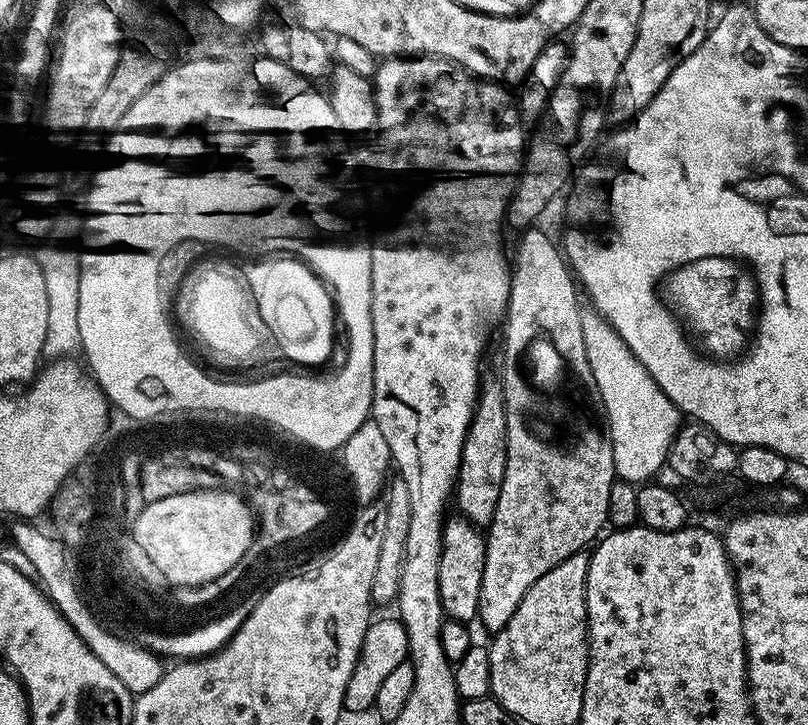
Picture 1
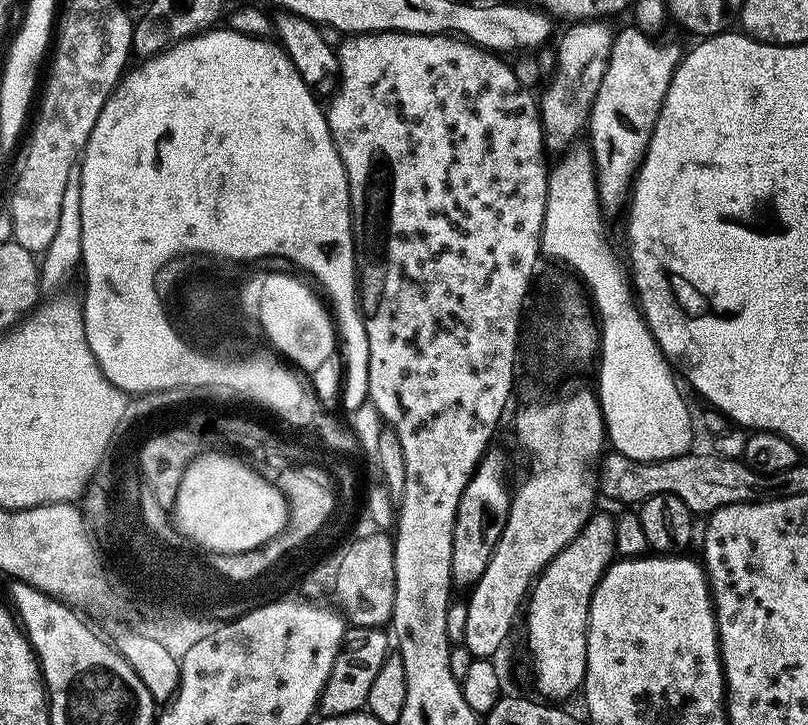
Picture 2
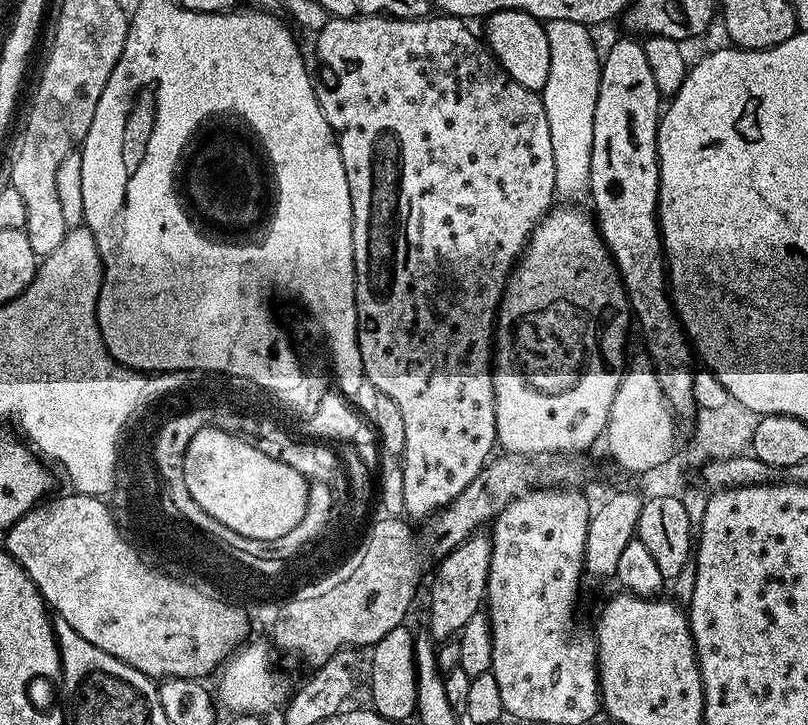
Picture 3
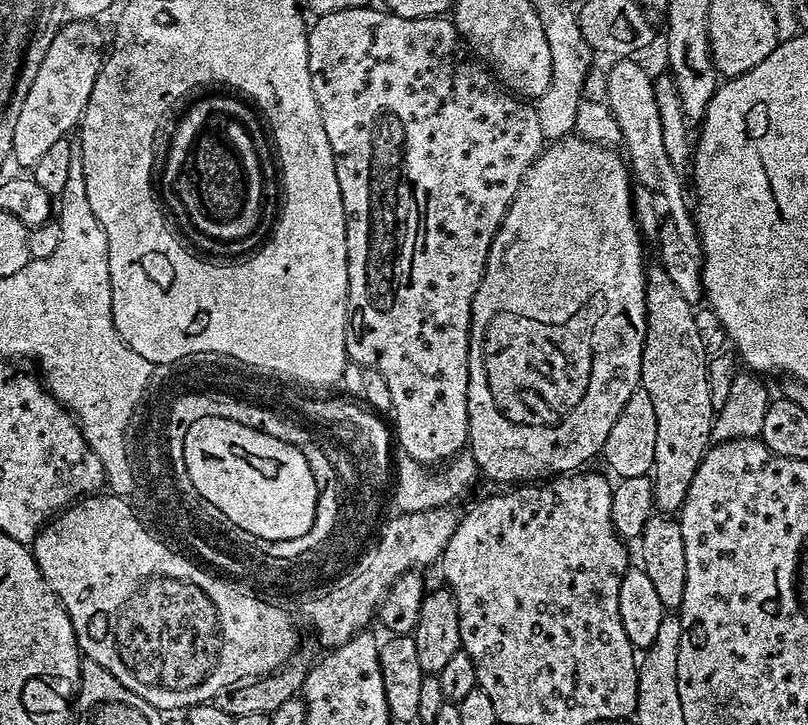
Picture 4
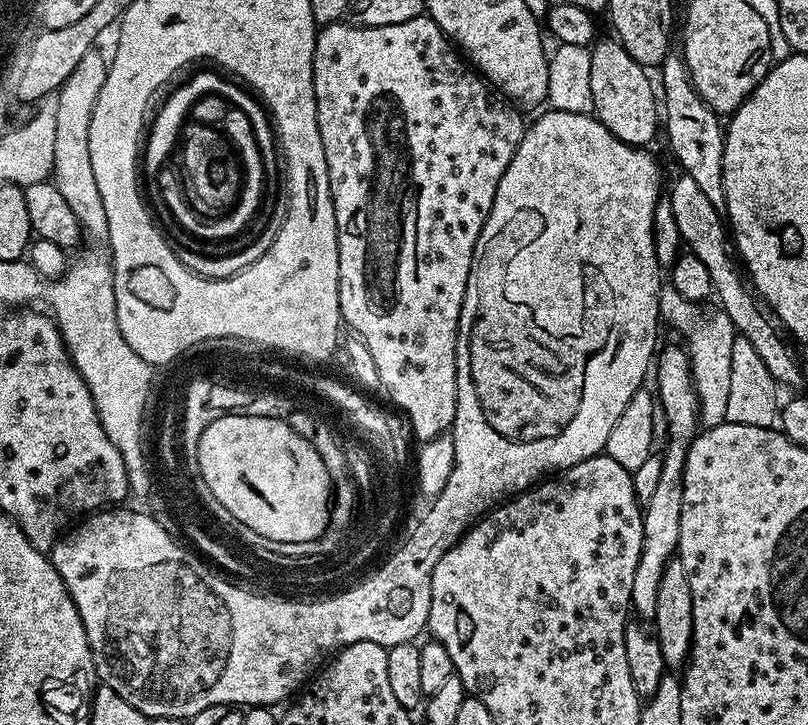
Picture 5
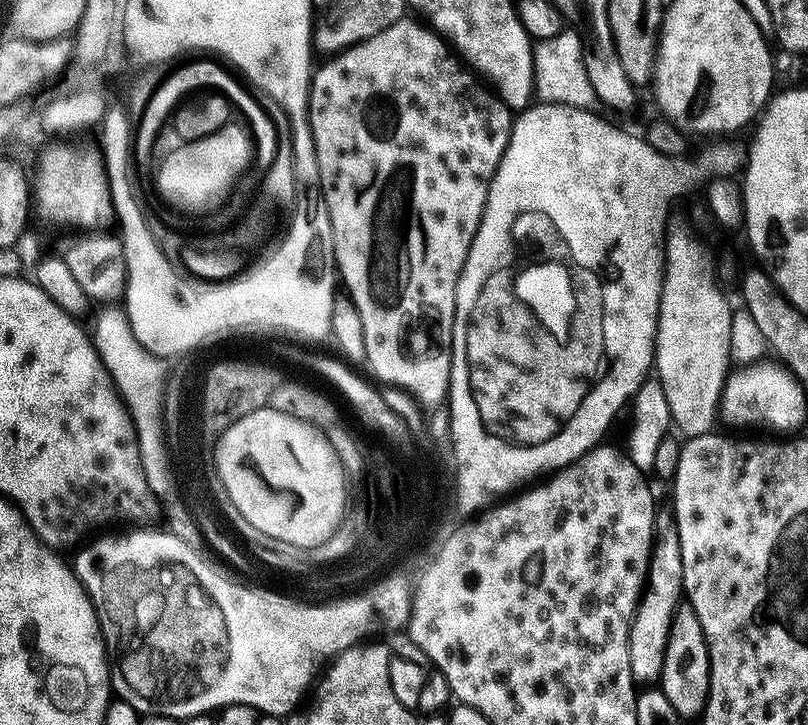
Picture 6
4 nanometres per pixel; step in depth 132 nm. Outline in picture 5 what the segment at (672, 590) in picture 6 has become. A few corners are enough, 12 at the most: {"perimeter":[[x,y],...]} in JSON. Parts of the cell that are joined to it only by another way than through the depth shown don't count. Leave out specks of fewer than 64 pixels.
{"perimeter":[[659,349],[655,395],[668,445],[642,508],[631,607],[655,621],[682,526],[686,454],[700,404],[688,353]]}

